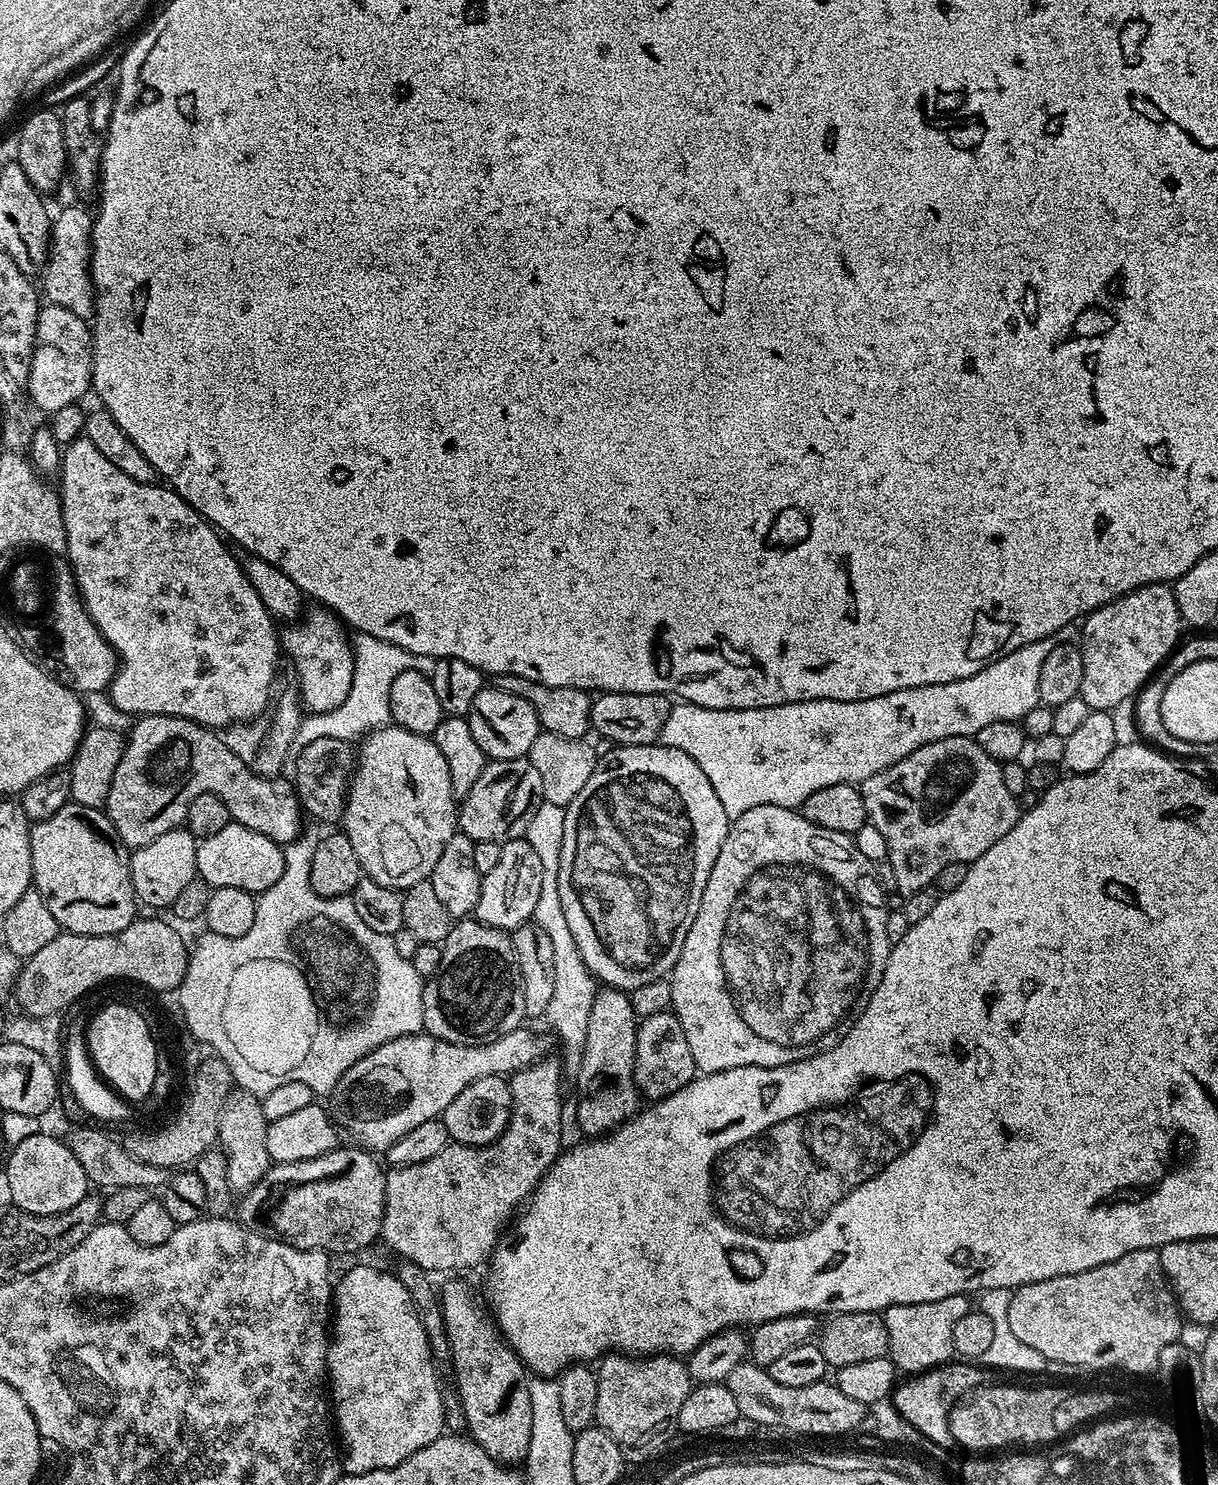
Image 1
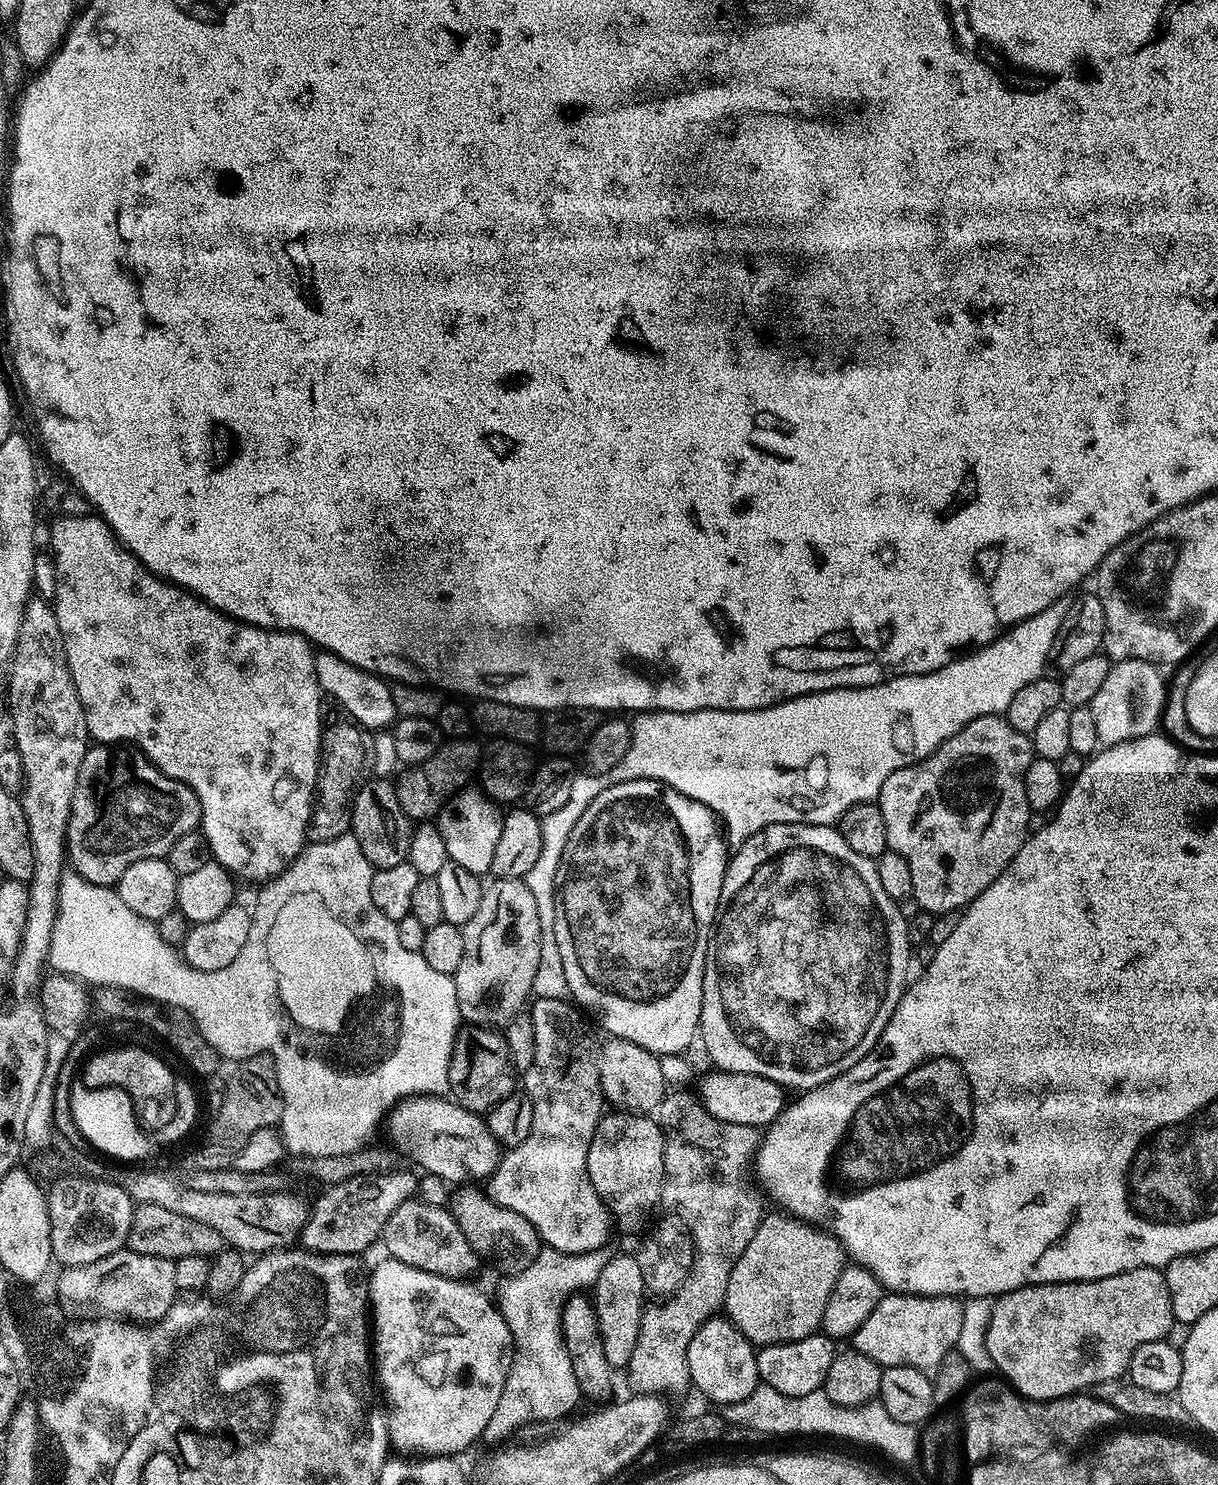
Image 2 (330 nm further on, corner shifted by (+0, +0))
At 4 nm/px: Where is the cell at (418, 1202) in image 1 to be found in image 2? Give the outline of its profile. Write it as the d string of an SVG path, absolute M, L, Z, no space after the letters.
M457 1187L450 1200L452 1217L456 1219L462 1234L466 1236L481 1261L493 1260L494 1263L500 1264L501 1273L511 1274L526 1270L526 1266L530 1266L530 1262L534 1262L534 1258L540 1253L542 1247L540 1235L534 1230L534 1226L530 1226L530 1222L526 1222L526 1218L522 1218L522 1214L514 1214L514 1210L506 1210L506 1206L500 1206L498 1202L494 1202L487 1191L479 1192L476 1188L479 1187Z

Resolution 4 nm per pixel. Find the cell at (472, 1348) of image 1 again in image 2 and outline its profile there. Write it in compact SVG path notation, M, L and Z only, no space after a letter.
M413 1198L402 1202L384 1227L382 1245L389 1257L398 1262L406 1262L406 1266L414 1266L418 1270L426 1270L430 1274L438 1274L442 1278L467 1281L468 1276L482 1264L476 1251L452 1217L447 1207L439 1208L424 1204Z

